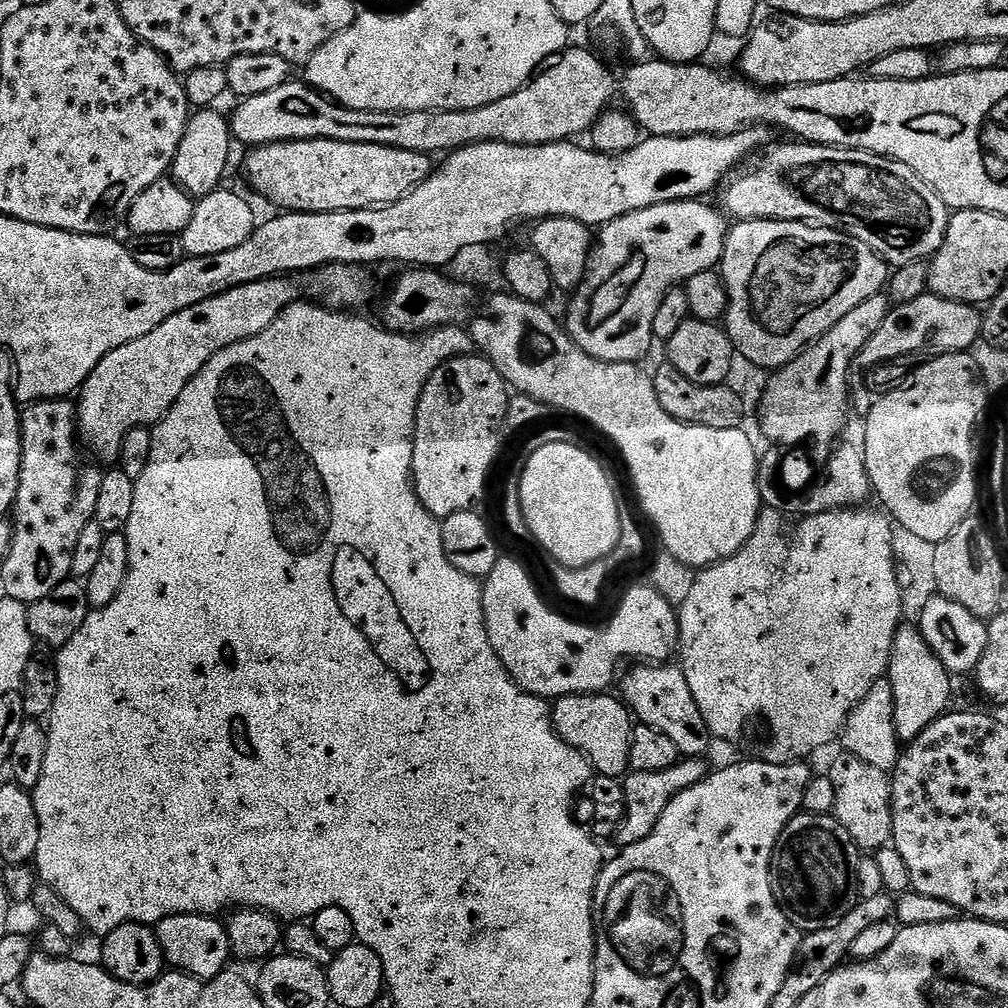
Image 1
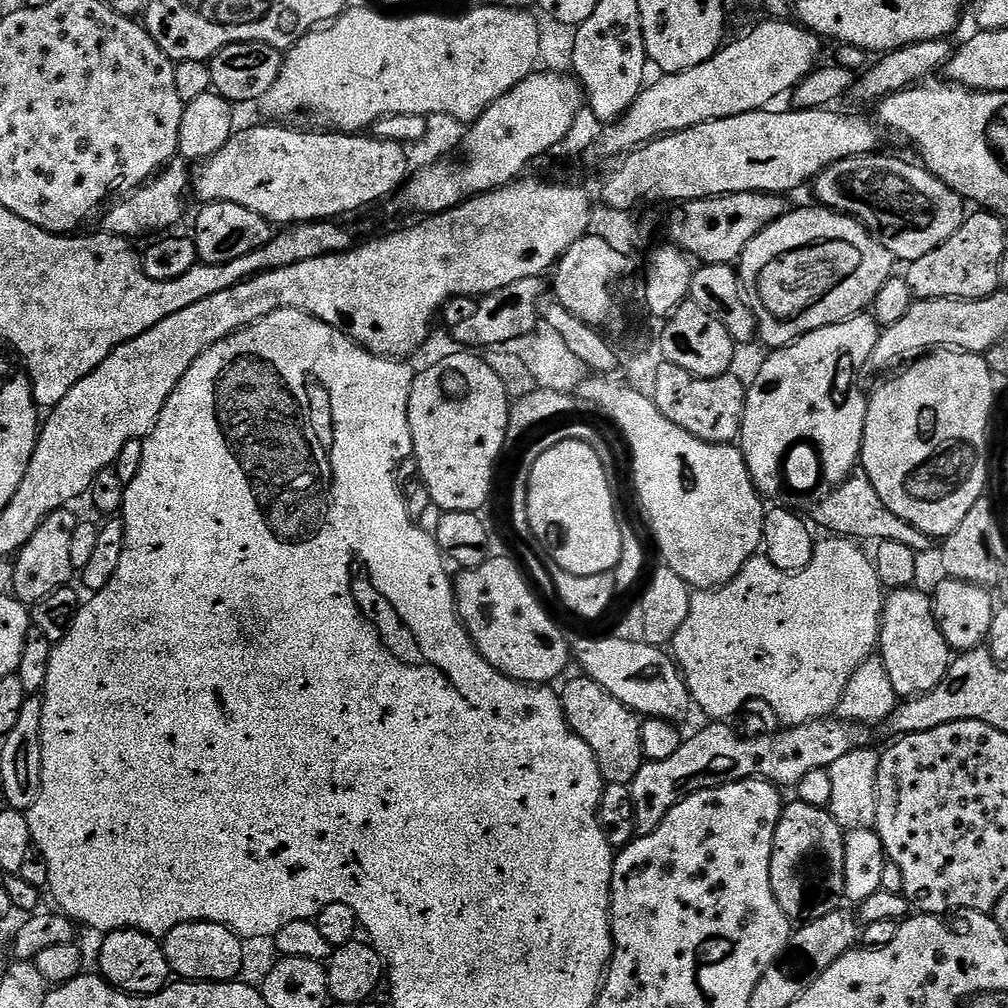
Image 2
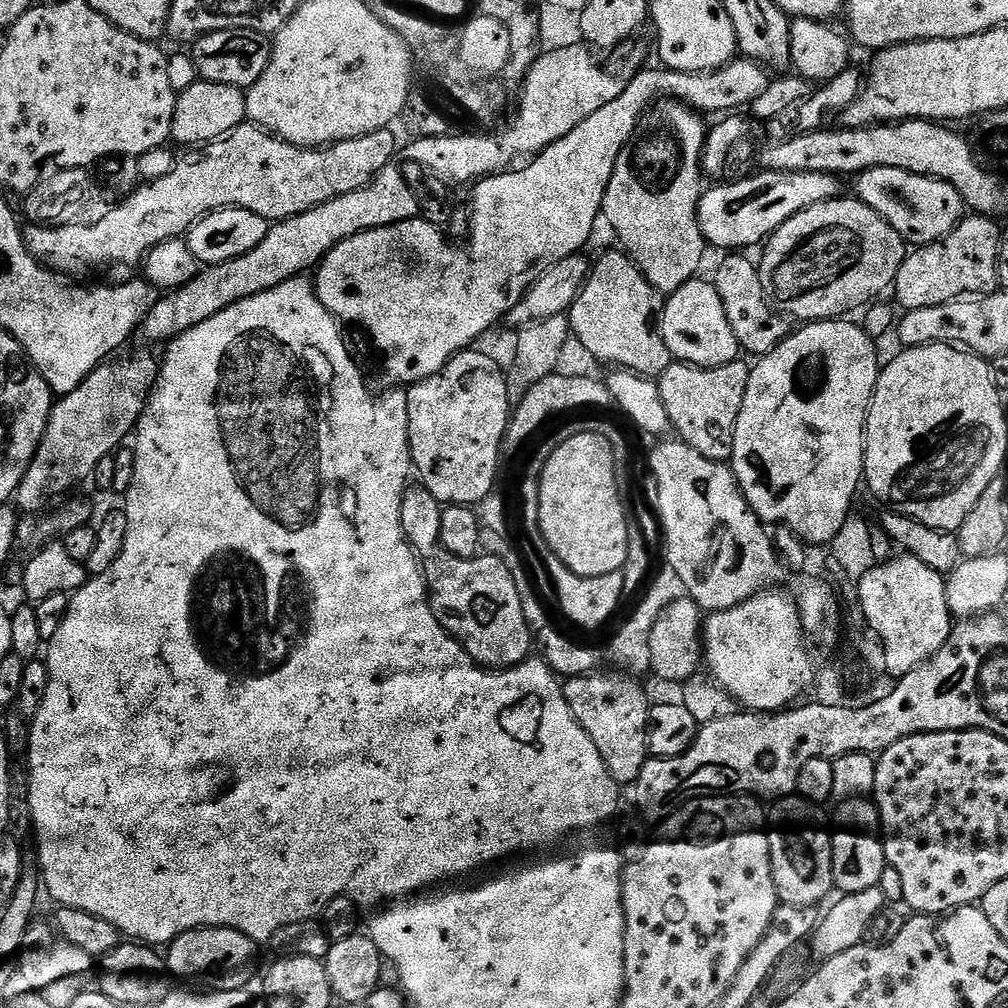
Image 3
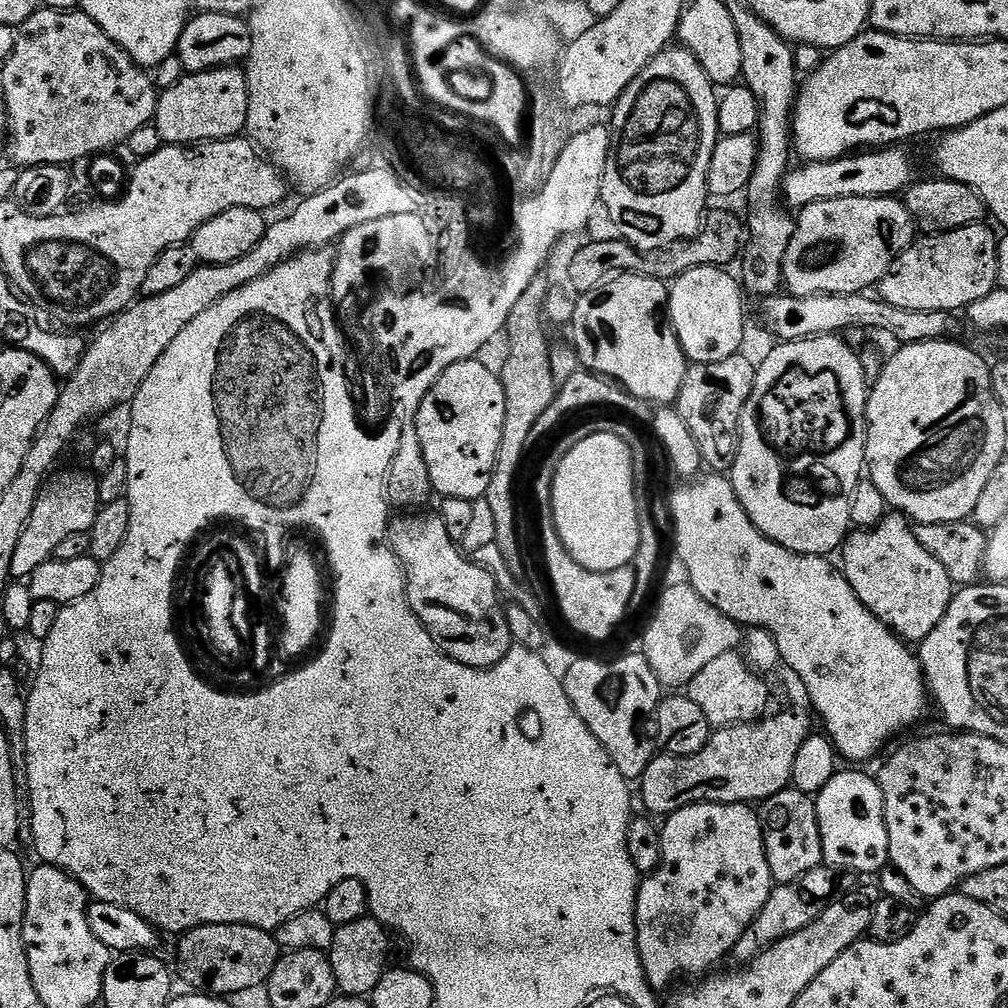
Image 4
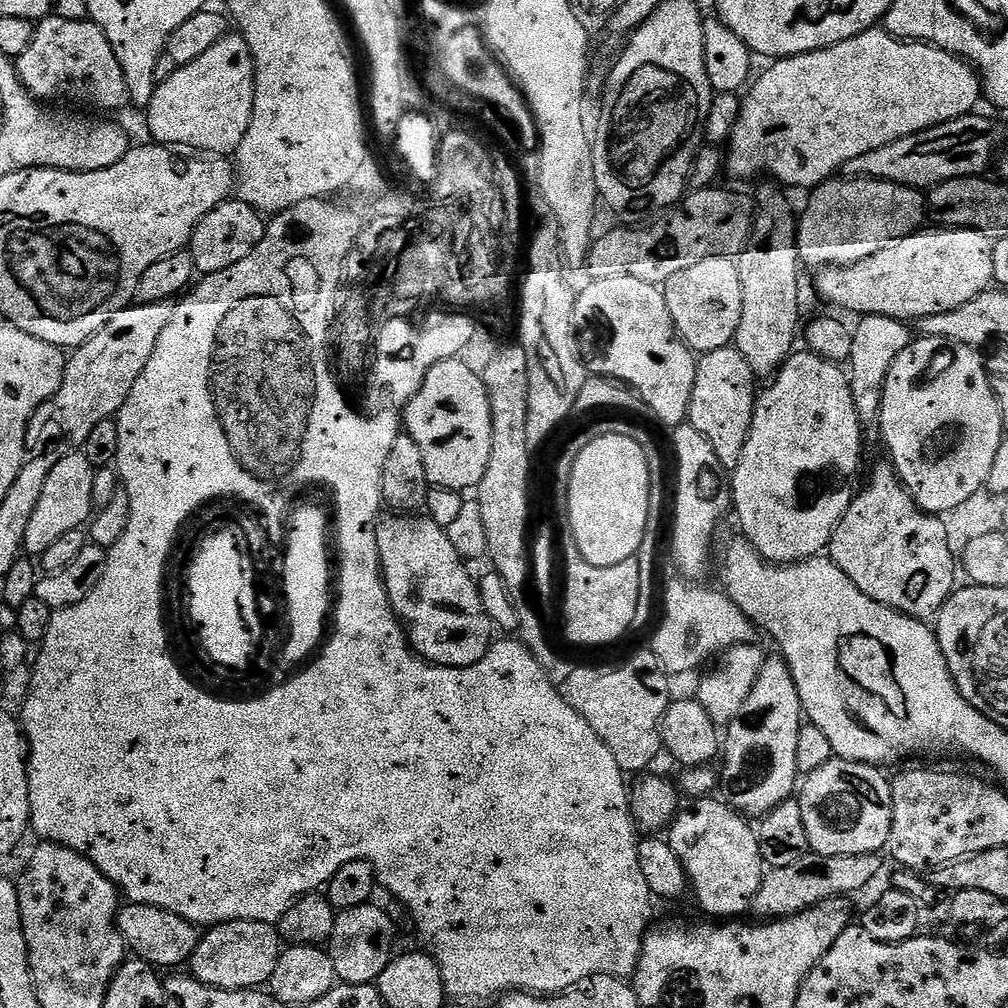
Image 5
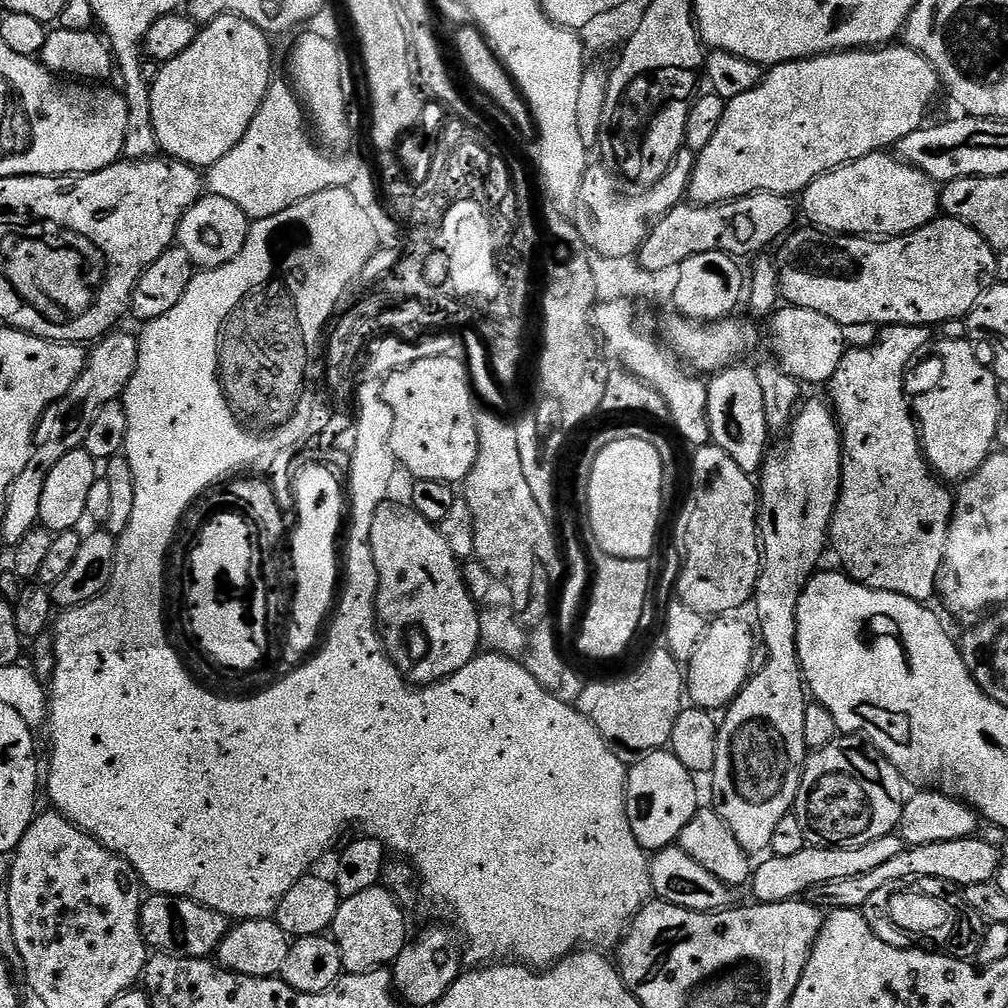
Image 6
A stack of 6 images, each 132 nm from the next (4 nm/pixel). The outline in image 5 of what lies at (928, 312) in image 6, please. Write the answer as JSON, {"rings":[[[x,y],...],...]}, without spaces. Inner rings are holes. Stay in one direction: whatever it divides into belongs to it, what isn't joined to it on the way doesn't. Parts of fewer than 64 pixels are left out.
{"rings":[[[932,226],[929,232],[917,230],[911,236],[902,238],[875,252],[870,258],[853,264],[825,266],[815,273],[816,292],[828,304],[857,312],[857,317],[885,315],[903,322],[915,322],[933,316],[958,310],[974,298],[989,291],[994,284],[993,241],[985,233],[975,232],[972,228],[946,228]]]}

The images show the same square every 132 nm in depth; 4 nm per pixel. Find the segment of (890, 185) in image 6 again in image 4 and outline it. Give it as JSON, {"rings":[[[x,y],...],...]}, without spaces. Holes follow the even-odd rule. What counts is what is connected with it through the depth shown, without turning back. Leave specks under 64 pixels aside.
{"rings":[[[867,196],[866,198],[834,198],[826,202],[814,202],[799,209],[795,217],[796,229],[790,238],[790,246],[786,246],[786,258],[782,262],[782,284],[789,296],[813,296],[814,294],[864,294],[875,289],[881,278],[890,270],[890,266],[902,255],[906,249],[914,243],[914,225],[910,210],[904,204],[903,199],[896,196]]]}

